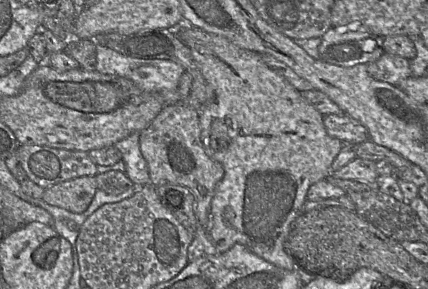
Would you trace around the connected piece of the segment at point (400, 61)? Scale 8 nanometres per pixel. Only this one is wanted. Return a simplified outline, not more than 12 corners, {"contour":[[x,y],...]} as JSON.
{"contour":[[386,52],[367,70],[399,86],[411,76],[409,60]]}

